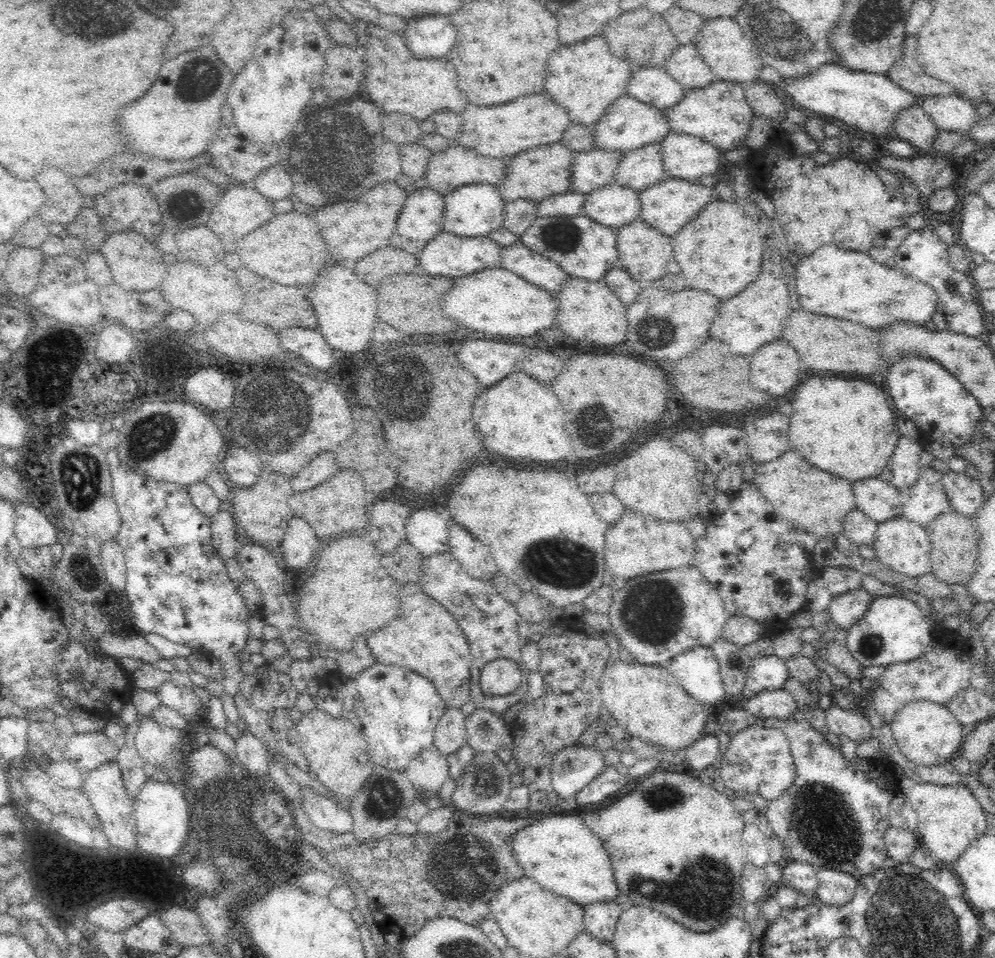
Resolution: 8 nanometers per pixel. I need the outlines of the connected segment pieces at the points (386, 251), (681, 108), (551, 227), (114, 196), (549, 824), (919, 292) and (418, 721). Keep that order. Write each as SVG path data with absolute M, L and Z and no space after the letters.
M388 245L382 248L382 250L376 250L376 252L362 258L354 266L354 272L364 282L376 286L388 274L402 274L402 272L408 274L412 270L419 270L417 259L416 253L410 254Z
M714 81L704 88L689 89L678 104L662 109L672 131L707 140L720 150L738 149L744 145L754 112L745 99L744 86L728 81Z
M587 216L536 217L520 236L521 243L544 258L560 265L570 277L596 282L613 267L618 260L616 229L598 224Z
M118 184L118 186L106 190L104 194L96 196L93 201L93 208L96 209L98 216L103 220L105 236L109 237L116 232L133 230L153 242L165 230L159 204L149 188L136 186L136 184Z
M552 814L542 820L534 820L513 836L511 849L524 876L534 878L542 888L558 896L566 896L581 907L624 901L612 876L608 852L576 814Z
M822 245L810 256L802 258L796 266L796 294L802 310L814 312L820 316L832 316L842 320L852 320L858 324L864 324L868 328L880 328L890 326L896 320L925 324L931 320L938 297L931 286L920 282L918 279L908 276L905 271L895 265L875 262L868 254L850 252L850 250L838 248L836 245Z
M372 664L354 678L320 676L319 689L313 697L315 708L334 718L342 718L365 737L375 765L405 771L410 761L426 749L433 748L436 723L447 709L430 680L404 668Z

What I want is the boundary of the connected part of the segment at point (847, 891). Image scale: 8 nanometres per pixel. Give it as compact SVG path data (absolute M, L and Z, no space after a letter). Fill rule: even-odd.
M817 867L816 872L819 885L814 895L824 904L840 906L853 900L859 879L833 868Z

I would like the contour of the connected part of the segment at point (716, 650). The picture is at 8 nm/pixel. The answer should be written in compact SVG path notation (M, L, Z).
M720 638L711 644L713 656L719 662L719 672L726 694L731 698L728 706L743 706L741 688L745 685L746 675L751 665L751 658L736 644Z

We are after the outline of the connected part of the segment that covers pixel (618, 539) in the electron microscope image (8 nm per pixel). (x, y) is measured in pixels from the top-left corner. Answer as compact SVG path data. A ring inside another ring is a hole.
M626 508L606 532L606 568L624 578L680 568L694 563L696 539L687 522L658 522Z

